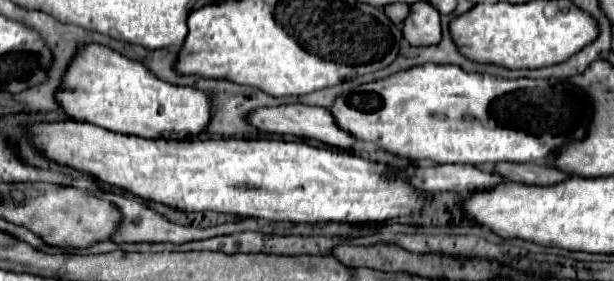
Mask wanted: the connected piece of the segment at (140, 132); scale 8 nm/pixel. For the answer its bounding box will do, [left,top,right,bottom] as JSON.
[55,44,211,138]

